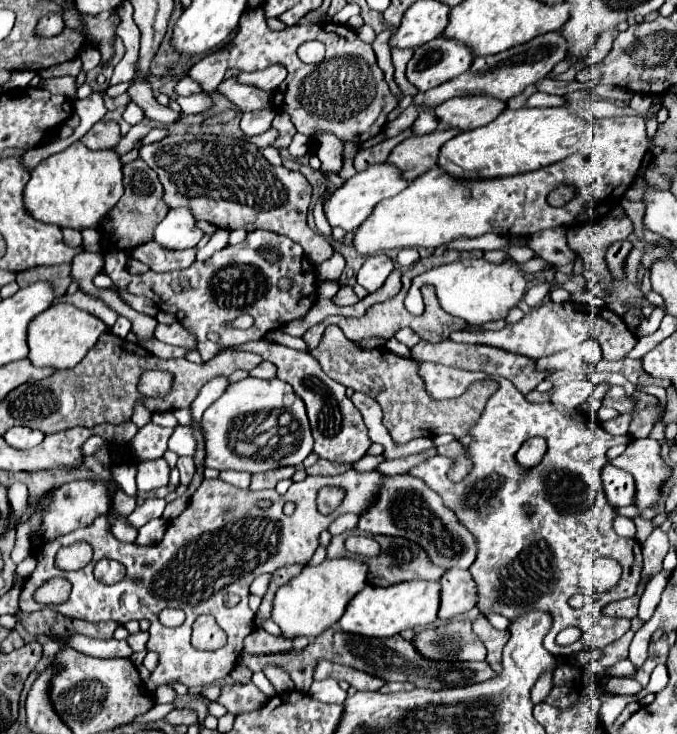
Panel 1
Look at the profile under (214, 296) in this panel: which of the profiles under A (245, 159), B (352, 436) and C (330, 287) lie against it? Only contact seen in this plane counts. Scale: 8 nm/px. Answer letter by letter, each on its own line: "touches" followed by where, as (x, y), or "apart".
A: touches (290, 239)
B: touches (242, 342)
C: touches (316, 291)

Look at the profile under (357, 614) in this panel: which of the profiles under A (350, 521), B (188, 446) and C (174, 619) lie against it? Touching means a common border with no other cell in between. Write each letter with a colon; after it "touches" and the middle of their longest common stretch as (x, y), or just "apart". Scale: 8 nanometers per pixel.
A: apart
B: apart
C: apart

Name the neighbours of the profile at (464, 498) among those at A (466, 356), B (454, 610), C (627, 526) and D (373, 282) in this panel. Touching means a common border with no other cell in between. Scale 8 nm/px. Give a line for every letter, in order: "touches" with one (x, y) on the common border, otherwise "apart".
A: touches (476, 371)
B: touches (475, 584)
C: touches (618, 533)
D: apart

